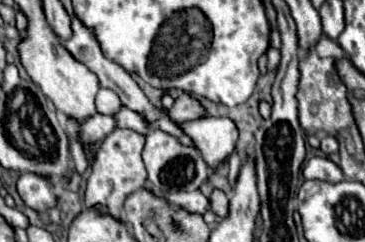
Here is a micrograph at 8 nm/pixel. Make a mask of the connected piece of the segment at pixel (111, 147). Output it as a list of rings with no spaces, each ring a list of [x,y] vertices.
[[[117,129],[105,137],[105,141],[101,143],[101,147],[95,155],[95,161],[91,167],[93,171],[87,181],[85,201],[83,201],[85,209],[99,205],[113,219],[123,221],[121,215],[123,215],[123,203],[125,203],[127,195],[131,195],[133,191],[139,191],[147,181],[147,171],[145,171],[143,159],[141,159],[143,145],[145,145],[145,137],[131,129]]]

